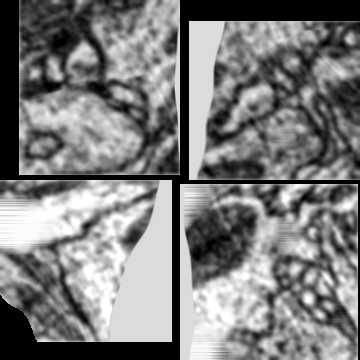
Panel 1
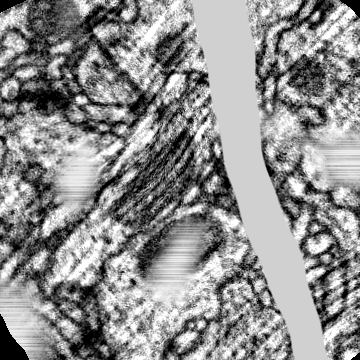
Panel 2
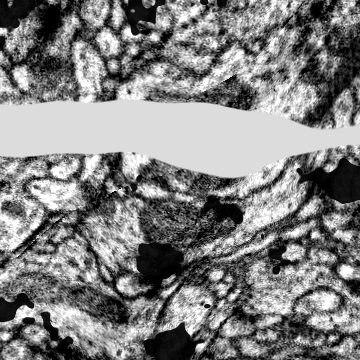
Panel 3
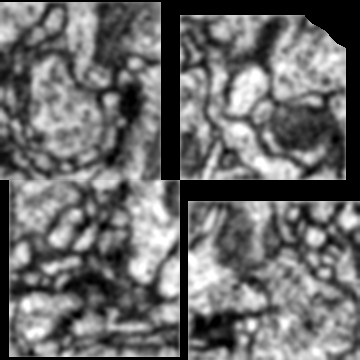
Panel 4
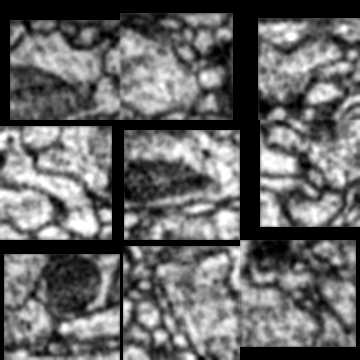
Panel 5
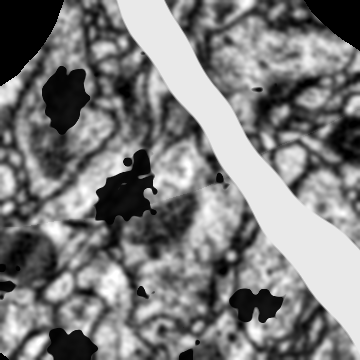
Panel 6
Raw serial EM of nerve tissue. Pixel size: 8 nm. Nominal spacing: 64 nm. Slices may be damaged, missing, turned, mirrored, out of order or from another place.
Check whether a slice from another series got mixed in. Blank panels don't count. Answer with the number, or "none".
none

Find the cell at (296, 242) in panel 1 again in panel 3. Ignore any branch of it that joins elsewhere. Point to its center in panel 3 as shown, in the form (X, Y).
(108, 43)

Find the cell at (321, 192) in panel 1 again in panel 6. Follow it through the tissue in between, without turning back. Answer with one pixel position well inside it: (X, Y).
(62, 286)

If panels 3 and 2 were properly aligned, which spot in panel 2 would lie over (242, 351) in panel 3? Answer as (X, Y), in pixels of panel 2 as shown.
(18, 66)

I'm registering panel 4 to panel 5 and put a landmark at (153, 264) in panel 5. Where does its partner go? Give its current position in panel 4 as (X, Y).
(271, 215)

